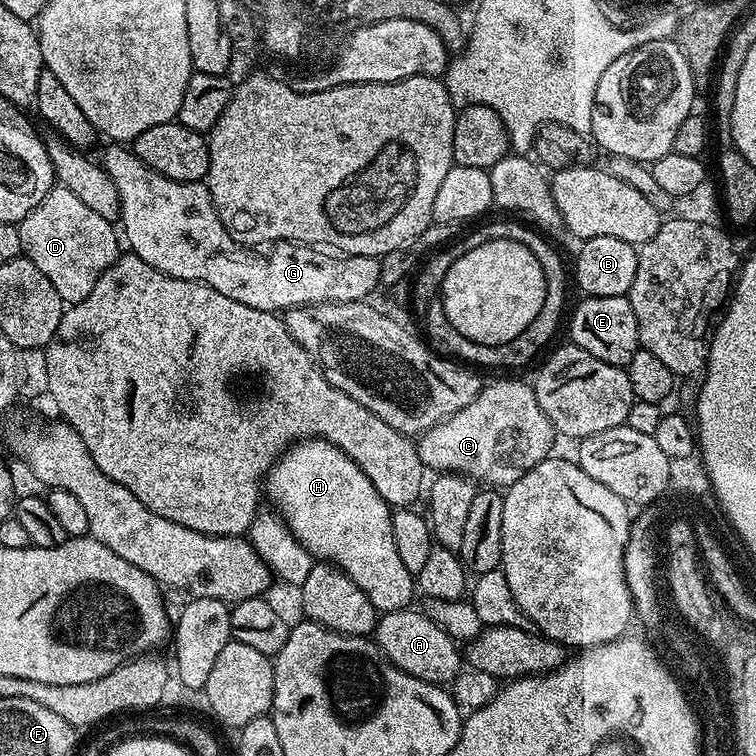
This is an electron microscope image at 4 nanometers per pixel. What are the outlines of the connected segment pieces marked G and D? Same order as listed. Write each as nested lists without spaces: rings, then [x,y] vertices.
[[[109,143],[109,148],[104,152],[104,160],[102,159],[102,167],[114,182],[114,186],[118,190],[118,198],[120,199],[120,218],[119,223],[124,224],[124,232],[122,228],[122,236],[130,247],[131,255],[142,258],[142,262],[146,262],[146,266],[154,266],[154,270],[158,270],[167,276],[173,276],[179,280],[193,280],[199,284],[208,284],[214,290],[218,290],[218,294],[226,294],[226,298],[234,298],[234,302],[242,302],[242,306],[254,306],[254,310],[266,310],[267,312],[283,313],[290,308],[298,306],[306,306],[307,304],[325,304],[326,302],[350,302],[351,300],[364,300],[371,294],[380,284],[380,260],[375,256],[349,256],[347,254],[337,254],[332,250],[321,250],[316,246],[307,244],[294,244],[291,242],[280,242],[275,245],[274,250],[269,256],[263,256],[263,251],[253,250],[251,247],[237,244],[228,236],[228,231],[222,226],[222,218],[218,218],[218,210],[214,210],[214,202],[210,198],[210,190],[207,183],[195,180],[194,182],[178,182],[166,178],[162,174],[158,174],[154,170],[150,170],[150,166],[146,166],[146,162],[139,160],[131,150],[131,147],[125,146],[123,143]]]
[[[53,186],[46,194],[46,198],[42,198],[42,202],[38,202],[38,206],[34,206],[30,214],[26,214],[26,218],[20,221],[18,227],[22,238],[23,255],[46,274],[47,281],[54,286],[58,296],[68,306],[82,302],[82,298],[86,298],[86,294],[94,290],[94,282],[102,278],[104,271],[122,252],[122,240],[117,229],[116,232],[112,229],[115,228],[113,221],[101,218],[95,210],[89,210],[77,196],[70,194],[70,190],[59,186]]]

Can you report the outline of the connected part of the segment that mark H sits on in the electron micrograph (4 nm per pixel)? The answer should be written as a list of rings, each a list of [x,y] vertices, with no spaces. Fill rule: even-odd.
[[[310,439],[302,440],[292,445],[269,470],[266,477],[266,496],[272,499],[272,504],[278,516],[288,528],[296,536],[298,542],[309,551],[312,557],[317,561],[335,564],[336,567],[346,573],[350,578],[354,578],[354,582],[358,582],[358,586],[370,598],[370,602],[374,605],[377,613],[383,614],[393,612],[394,610],[402,610],[409,607],[413,603],[412,592],[414,593],[414,574],[410,570],[406,570],[402,558],[398,558],[398,550],[394,547],[394,530],[392,529],[392,513],[393,509],[382,498],[382,494],[378,494],[378,490],[374,490],[374,482],[370,482],[370,478],[366,478],[366,474],[357,466],[350,457],[344,453],[338,446],[334,446],[325,440]]]

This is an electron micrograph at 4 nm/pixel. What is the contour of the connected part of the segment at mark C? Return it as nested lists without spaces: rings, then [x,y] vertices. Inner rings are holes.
[[[496,380],[493,384],[485,383],[474,402],[470,402],[470,406],[466,406],[449,420],[443,420],[426,430],[423,436],[419,437],[416,449],[425,469],[432,471],[433,468],[433,473],[459,474],[481,485],[507,490],[538,462],[549,459],[552,436],[554,437],[552,423],[546,418],[542,406],[538,406],[535,387],[531,383],[523,384],[520,380]]]

